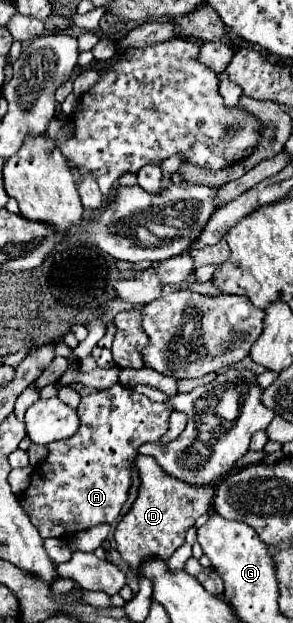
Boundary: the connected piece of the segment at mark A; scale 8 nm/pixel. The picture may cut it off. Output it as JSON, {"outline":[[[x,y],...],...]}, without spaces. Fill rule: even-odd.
{"outline":[[[114,384],[112,388],[82,396],[76,412],[80,418],[78,434],[48,444],[48,458],[34,470],[30,488],[20,496],[22,508],[42,538],[72,538],[80,530],[88,530],[98,524],[112,524],[128,498],[130,466],[138,448],[146,442],[156,442],[168,430],[168,416],[172,410],[166,404],[158,404],[142,394],[136,394],[132,388]]]}

